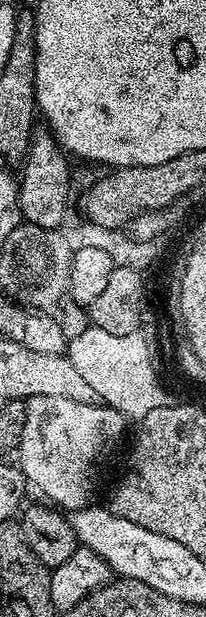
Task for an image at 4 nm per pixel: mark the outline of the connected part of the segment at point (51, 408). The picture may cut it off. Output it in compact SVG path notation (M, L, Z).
M34 395L24 402L24 407L26 428L18 459L25 476L57 507L68 512L81 510L89 505L100 457L110 453L124 434L124 415L107 404L66 400L66 396Z

